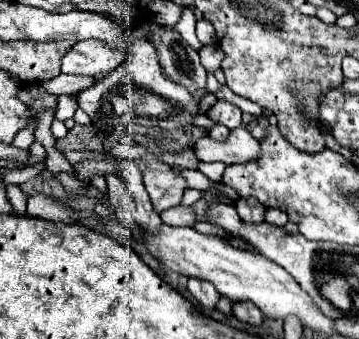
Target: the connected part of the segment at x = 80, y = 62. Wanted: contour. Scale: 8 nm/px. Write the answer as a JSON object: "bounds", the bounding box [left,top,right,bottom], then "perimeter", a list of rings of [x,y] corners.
{"bounds":[61,40,123,80],"perimeter":[[[83,40],[77,42],[67,56],[63,56],[61,72],[65,74],[81,74],[91,76],[95,80],[105,78],[111,70],[115,70],[123,62],[123,52],[101,42],[101,40]]]}

